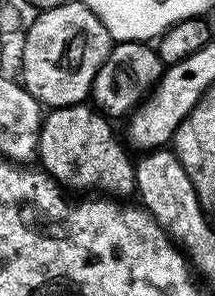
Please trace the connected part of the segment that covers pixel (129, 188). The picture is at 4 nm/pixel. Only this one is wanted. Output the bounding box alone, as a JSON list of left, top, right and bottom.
[37,105,135,200]

